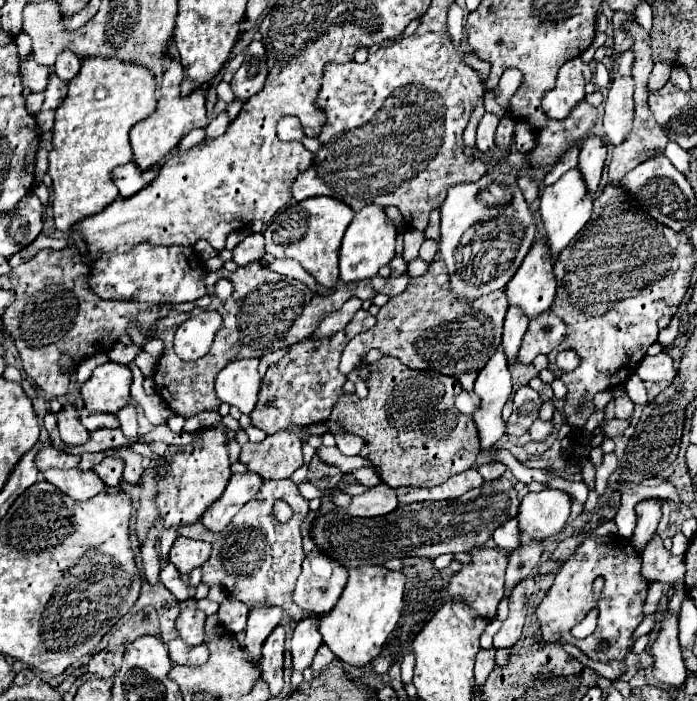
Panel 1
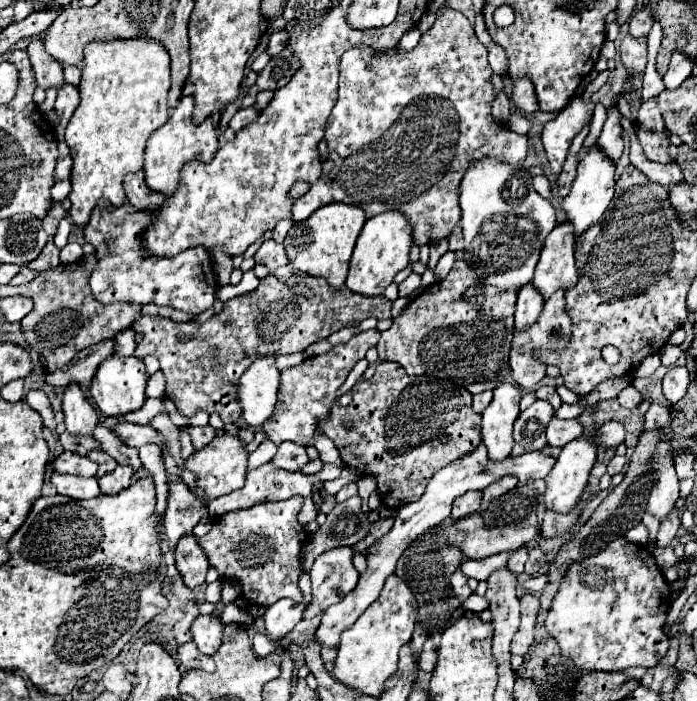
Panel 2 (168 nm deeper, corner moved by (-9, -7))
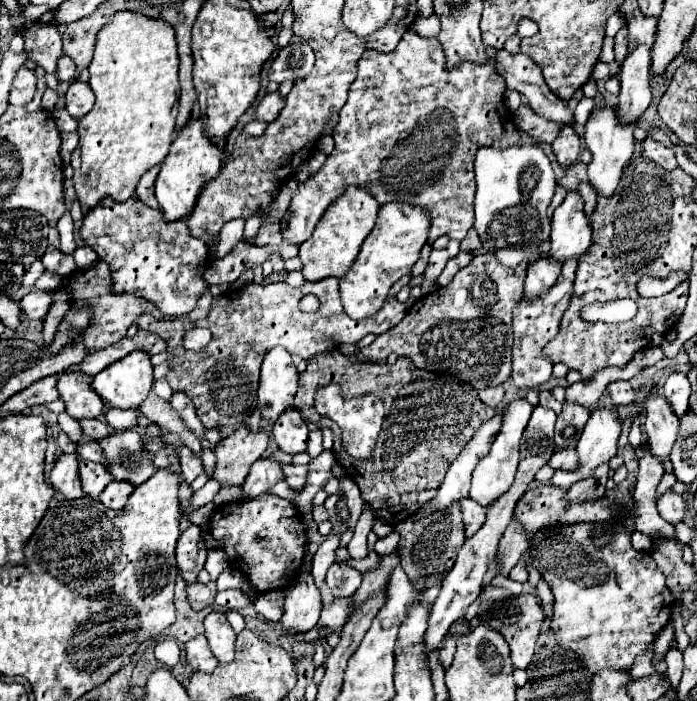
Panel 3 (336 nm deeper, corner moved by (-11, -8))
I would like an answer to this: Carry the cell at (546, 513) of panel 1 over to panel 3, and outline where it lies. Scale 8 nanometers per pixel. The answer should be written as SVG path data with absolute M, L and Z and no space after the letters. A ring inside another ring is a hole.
M613 405L597 407L577 443L577 457L579 467L575 471L561 471L557 469L551 477L551 485L561 487L567 491L573 483L589 477L601 463L607 463L617 453L617 439L621 433L621 423Z

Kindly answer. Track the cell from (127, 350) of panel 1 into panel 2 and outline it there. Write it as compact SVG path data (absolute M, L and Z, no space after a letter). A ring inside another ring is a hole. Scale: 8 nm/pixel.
M297 274L281 282L275 276L267 276L255 292L223 302L223 310L203 324L179 324L161 316L137 318L133 330L143 334L143 342L135 348L135 356L159 358L161 372L167 378L165 394L175 402L181 414L193 416L199 410L221 412L227 404L237 402L237 382L255 358L303 352L313 342L319 342L349 324L359 324L365 318L391 318L391 304L393 302L385 296L361 298L345 286L331 288L325 278ZM299 282L311 286L315 292L311 300L291 292L293 284ZM181 336L189 336L189 340L181 342Z

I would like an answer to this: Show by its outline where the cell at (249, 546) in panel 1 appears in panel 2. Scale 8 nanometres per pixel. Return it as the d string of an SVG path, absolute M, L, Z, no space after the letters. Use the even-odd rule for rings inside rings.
M289 498L289 500L265 500L259 502L251 508L245 510L233 510L227 512L219 518L215 518L211 530L197 538L197 542L201 544L203 552L207 554L211 566L221 574L221 578L229 578L229 580L237 580L241 584L241 594L249 604L261 604L261 606L271 606L273 602L281 600L281 598L291 598L297 600L301 598L301 590L299 590L299 574L301 570L301 546L305 542L307 532L303 530L303 526L297 522L297 514L303 506L303 498Z

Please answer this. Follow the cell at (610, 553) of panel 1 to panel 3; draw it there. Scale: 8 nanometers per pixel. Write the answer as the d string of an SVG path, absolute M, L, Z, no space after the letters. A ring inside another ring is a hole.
M583 523L539 531L539 535L535 535L537 539L529 541L533 565L551 585L555 595L551 617L553 635L561 647L575 651L591 673L607 667L629 671L641 651L645 651L657 639L661 629L671 619L673 595L667 589L665 577L657 569L653 557L647 551L635 551L631 545L631 535L627 531L617 533L605 547L595 547L589 535L591 529Z

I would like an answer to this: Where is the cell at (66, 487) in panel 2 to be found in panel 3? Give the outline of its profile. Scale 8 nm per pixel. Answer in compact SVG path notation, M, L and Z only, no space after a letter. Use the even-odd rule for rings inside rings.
M63 455L53 471L51 471L51 485L63 493L65 499L81 499L85 497L87 493L81 489L81 483L79 483L79 475L77 475L77 455Z

